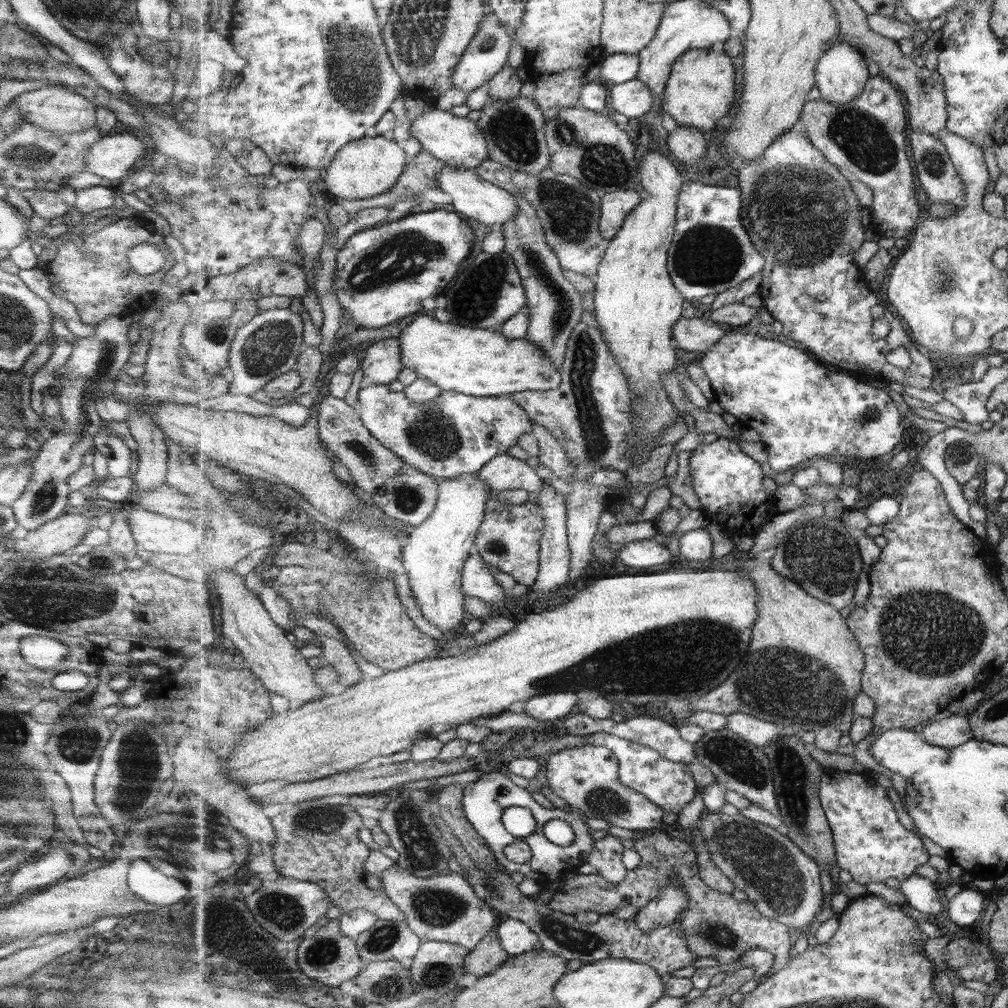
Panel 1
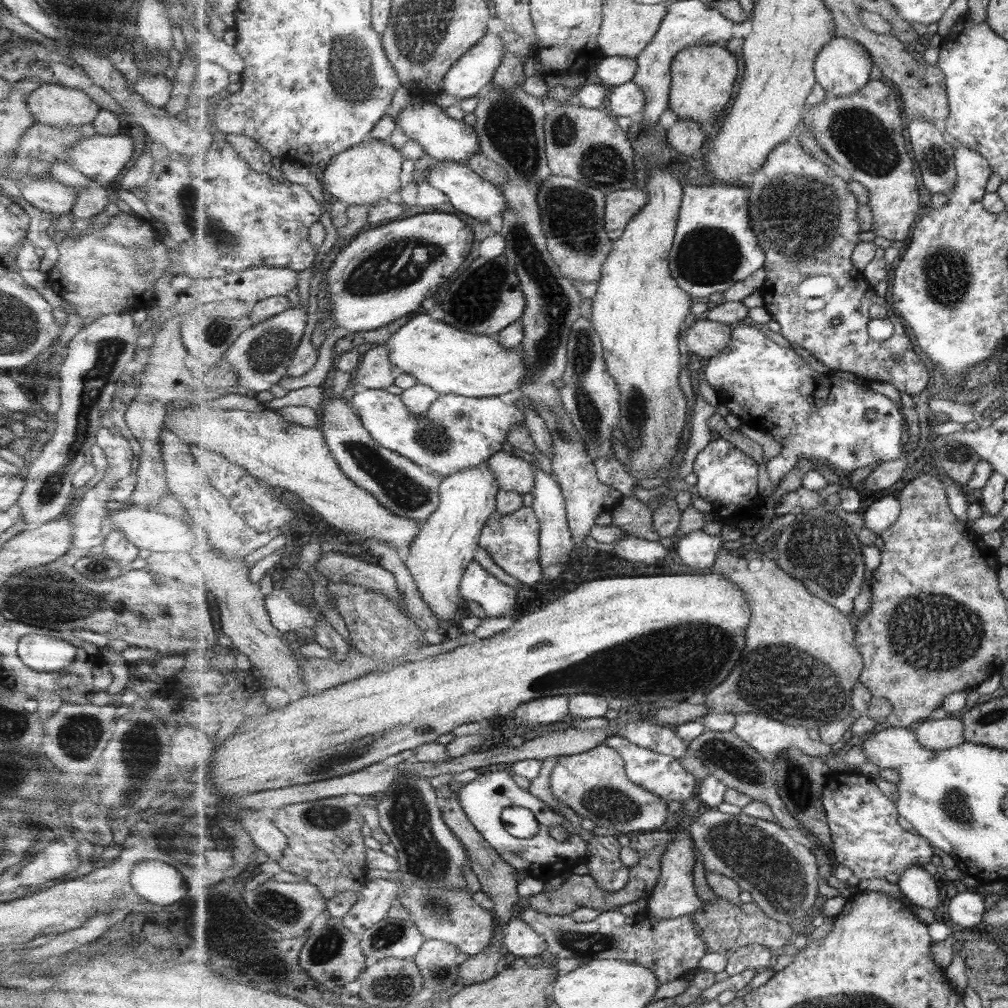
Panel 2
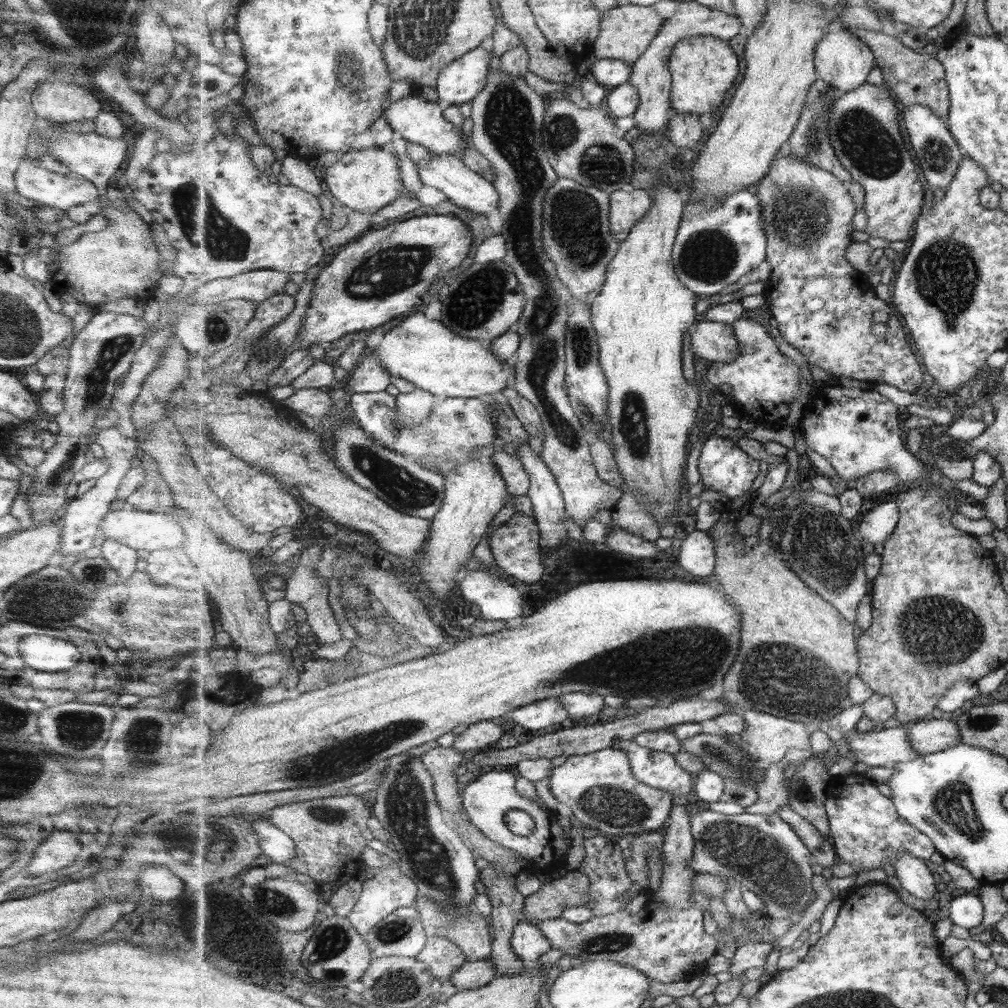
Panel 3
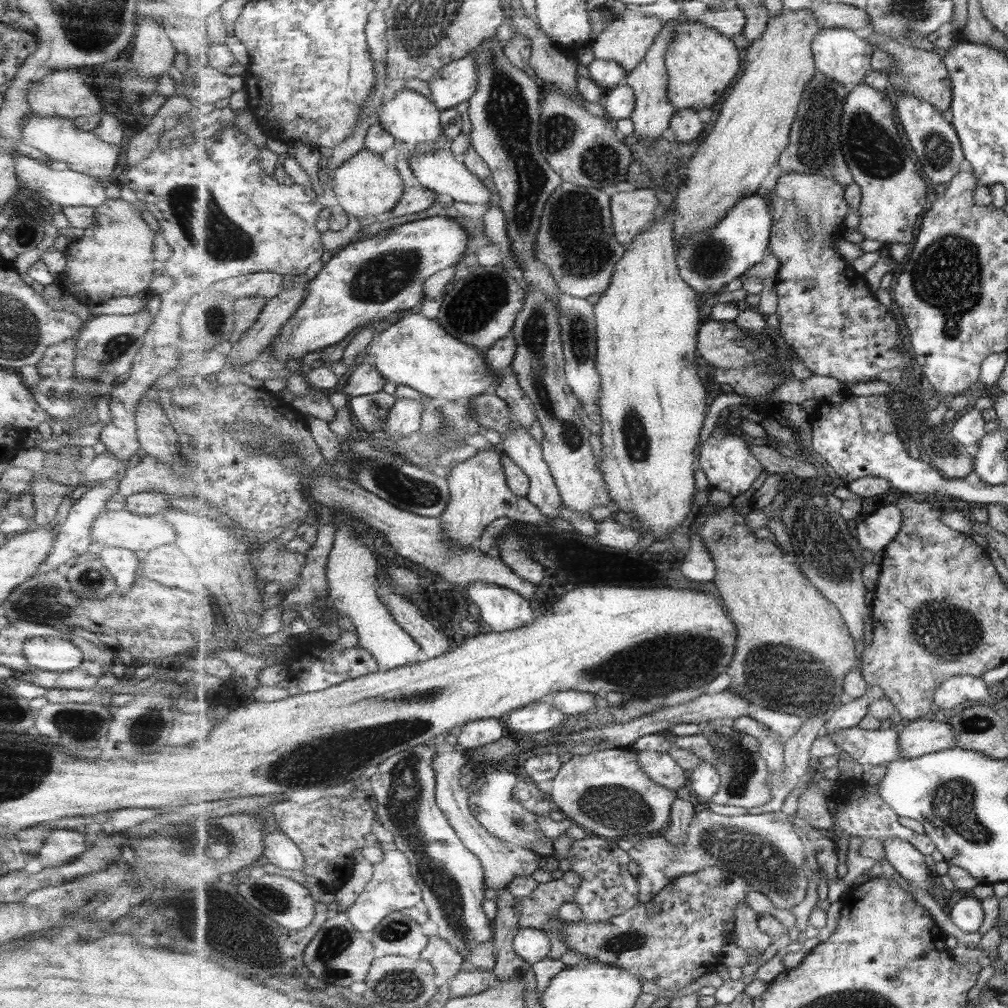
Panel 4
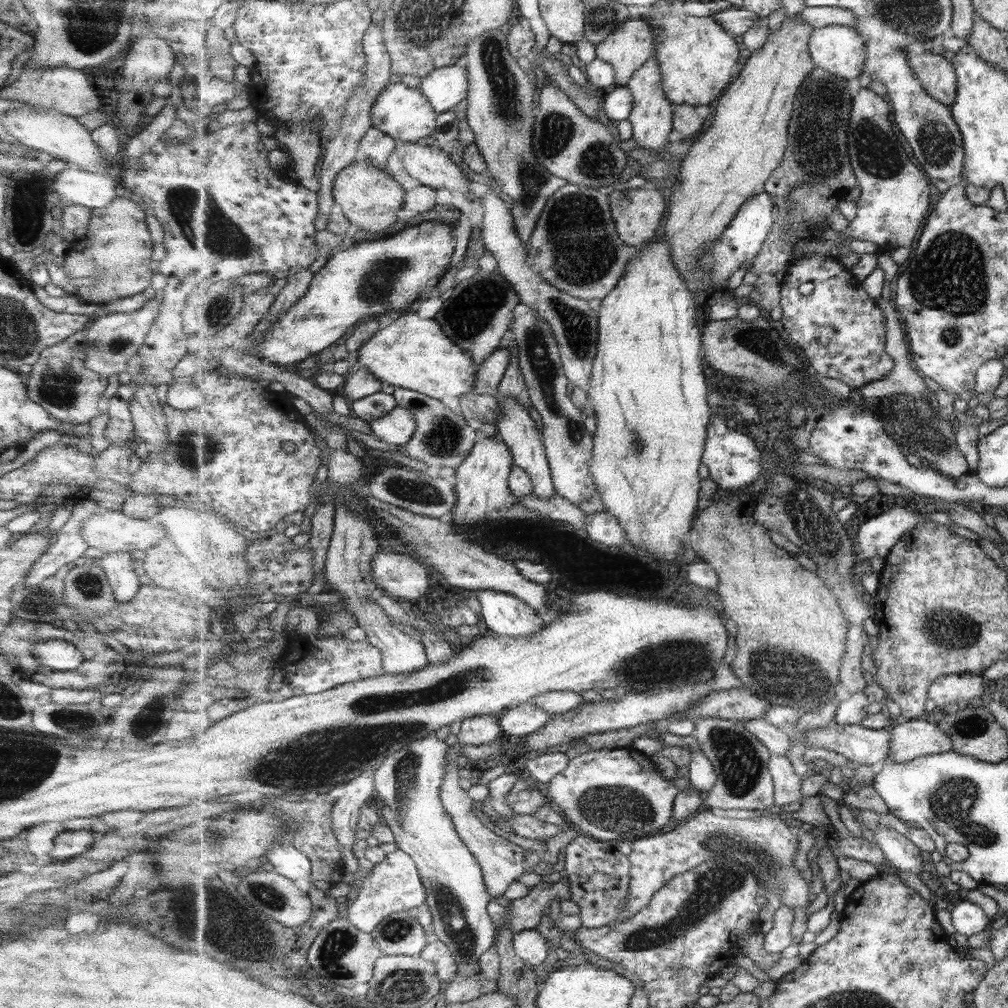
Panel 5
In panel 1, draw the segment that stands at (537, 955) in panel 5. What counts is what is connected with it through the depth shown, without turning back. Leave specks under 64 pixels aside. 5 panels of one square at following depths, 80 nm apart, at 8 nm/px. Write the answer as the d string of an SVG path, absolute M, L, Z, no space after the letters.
M502 917L496 929L503 948L510 956L519 956L527 951L543 949L540 936L533 932L525 921Z

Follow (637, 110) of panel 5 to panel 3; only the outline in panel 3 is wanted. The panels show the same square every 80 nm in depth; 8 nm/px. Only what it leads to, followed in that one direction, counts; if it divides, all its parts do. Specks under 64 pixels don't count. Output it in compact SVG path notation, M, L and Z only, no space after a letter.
M696 1L683 2L677 13L664 22L660 33L653 39L641 58L632 64L633 72L629 83L640 92L640 108L634 116L635 125L649 132L667 128L665 122L672 108L672 70L669 59L672 58L672 51L677 43L703 34L729 41L739 34L741 25L743 25L741 19L735 14L729 15L727 12L708 8Z

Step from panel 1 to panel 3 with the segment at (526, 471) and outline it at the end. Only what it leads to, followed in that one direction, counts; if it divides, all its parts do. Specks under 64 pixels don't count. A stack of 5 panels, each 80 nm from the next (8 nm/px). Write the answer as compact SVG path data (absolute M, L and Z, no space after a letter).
M496 450L491 457L492 462L501 470L509 493L515 496L527 495L531 487L531 478L524 469L523 461L502 450Z

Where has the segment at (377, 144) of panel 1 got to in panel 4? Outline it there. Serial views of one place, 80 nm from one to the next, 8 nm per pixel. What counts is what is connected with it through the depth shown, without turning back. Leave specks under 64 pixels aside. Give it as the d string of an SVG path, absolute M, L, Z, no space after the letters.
M365 149L347 160L346 163L341 164L337 170L334 170L331 177L339 206L351 218L364 219L379 216L385 212L390 213L400 203L400 198L407 187L396 167L387 165L380 154Z

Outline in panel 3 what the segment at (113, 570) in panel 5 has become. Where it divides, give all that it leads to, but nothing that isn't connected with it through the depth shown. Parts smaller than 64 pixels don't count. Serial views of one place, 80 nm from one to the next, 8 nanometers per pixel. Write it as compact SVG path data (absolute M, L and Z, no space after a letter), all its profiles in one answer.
M107 539L99 546L99 556L105 560L111 570L118 574L118 580L125 580L133 571L138 552L116 540Z

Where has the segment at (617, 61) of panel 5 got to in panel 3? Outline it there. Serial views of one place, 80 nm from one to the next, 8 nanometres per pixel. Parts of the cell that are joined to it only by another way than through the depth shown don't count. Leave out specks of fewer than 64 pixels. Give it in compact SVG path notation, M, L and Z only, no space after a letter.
M621 4L602 14L602 25L599 38L595 42L594 56L597 59L612 58L633 64L649 48L665 21L666 18L663 18L657 10L653 10L653 7Z

